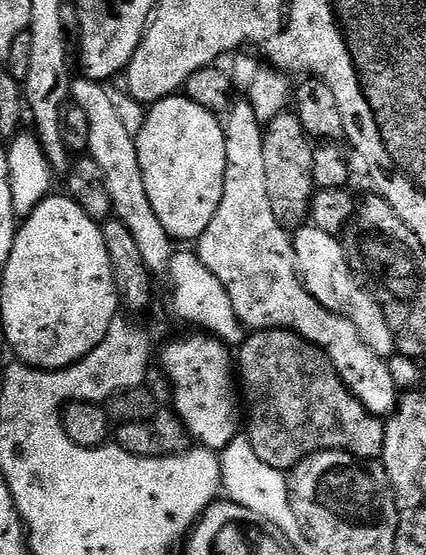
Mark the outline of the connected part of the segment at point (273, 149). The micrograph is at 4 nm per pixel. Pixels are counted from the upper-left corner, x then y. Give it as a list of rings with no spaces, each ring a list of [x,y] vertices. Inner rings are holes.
[[[295,111],[279,112],[267,123],[262,150],[262,158],[266,158],[266,194],[270,194],[270,206],[274,206],[276,219],[288,230],[299,229],[312,211],[312,198],[317,191],[313,147],[313,141]]]

